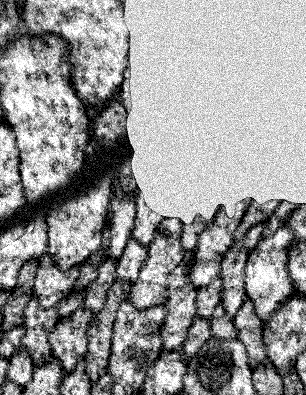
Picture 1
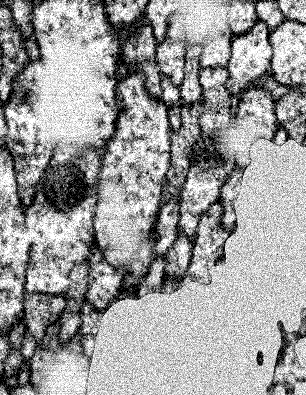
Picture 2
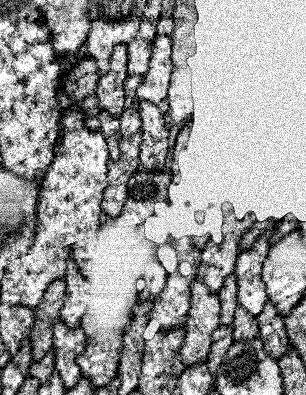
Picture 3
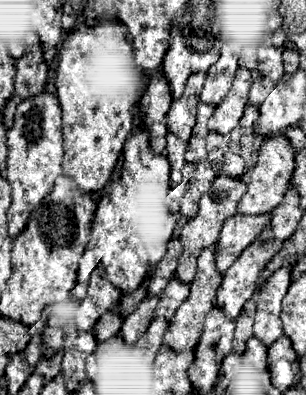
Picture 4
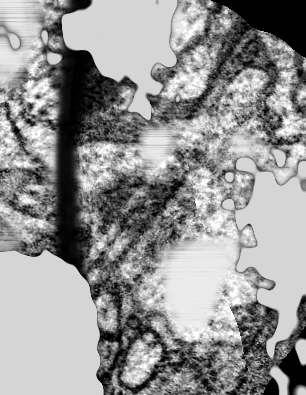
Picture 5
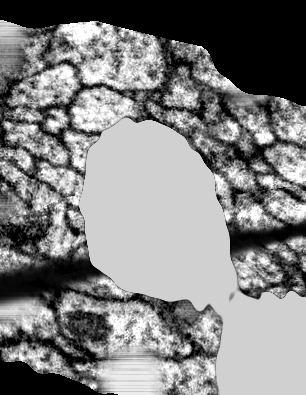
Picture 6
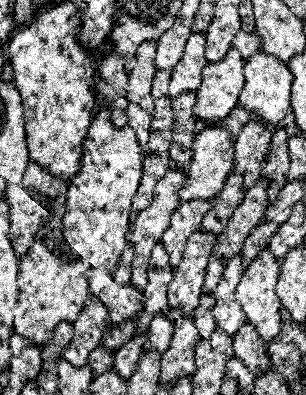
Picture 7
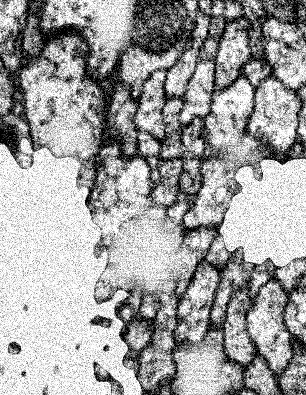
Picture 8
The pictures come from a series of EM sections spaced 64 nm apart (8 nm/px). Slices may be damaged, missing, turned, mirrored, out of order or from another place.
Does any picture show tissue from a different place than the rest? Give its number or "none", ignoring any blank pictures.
5

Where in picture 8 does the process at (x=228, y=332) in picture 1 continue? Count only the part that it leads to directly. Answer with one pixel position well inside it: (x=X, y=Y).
(x=231, y=378)

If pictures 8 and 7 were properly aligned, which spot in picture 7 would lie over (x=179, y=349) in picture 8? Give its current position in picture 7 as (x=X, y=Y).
(x=200, y=354)

